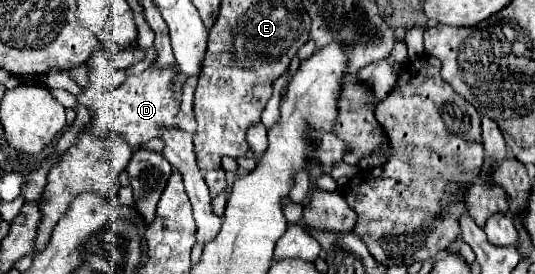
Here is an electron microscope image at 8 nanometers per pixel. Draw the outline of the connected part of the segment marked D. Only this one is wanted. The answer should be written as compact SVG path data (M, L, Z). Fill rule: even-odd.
M176 67L154 69L140 75L130 75L118 89L106 93L100 105L92 109L92 121L82 129L96 137L108 137L110 133L122 133L124 141L138 151L142 145L154 137L160 137L160 129L174 125L174 117L180 111L180 97L172 91L172 79L178 73Z

